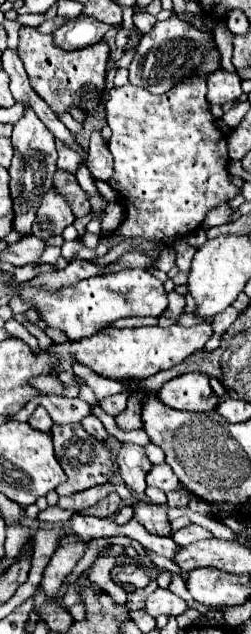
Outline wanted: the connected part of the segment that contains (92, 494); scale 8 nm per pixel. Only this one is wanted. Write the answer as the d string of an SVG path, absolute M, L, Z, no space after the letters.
M108 482L108 484L100 484L100 486L94 486L94 488L88 488L84 492L76 492L72 496L68 496L68 498L64 496L64 498L60 498L58 506L64 508L64 510L80 512L80 510L86 510L88 506L96 504L98 500L102 500L108 492L118 492L122 500L132 498L132 492L130 492L130 488L126 488L126 484L112 484L112 482Z

